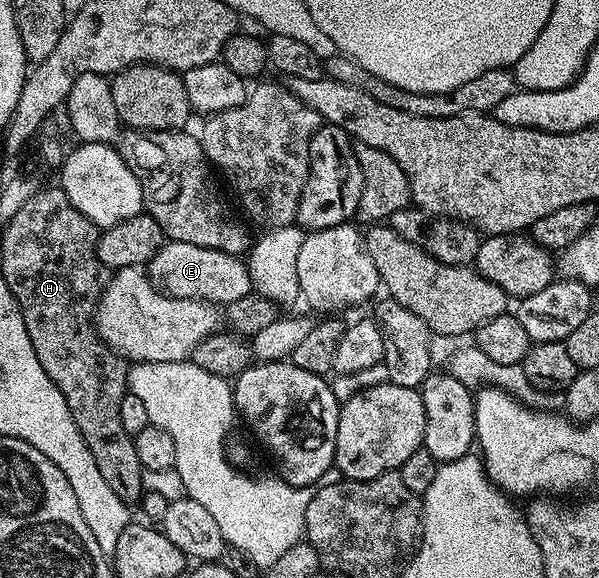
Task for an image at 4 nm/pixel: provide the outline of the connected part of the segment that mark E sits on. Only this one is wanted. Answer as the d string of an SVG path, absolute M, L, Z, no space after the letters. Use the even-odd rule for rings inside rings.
M164 242L163 248L146 264L145 270L159 290L179 299L203 299L206 303L230 305L253 291L253 272L240 256L205 249L201 245Z

